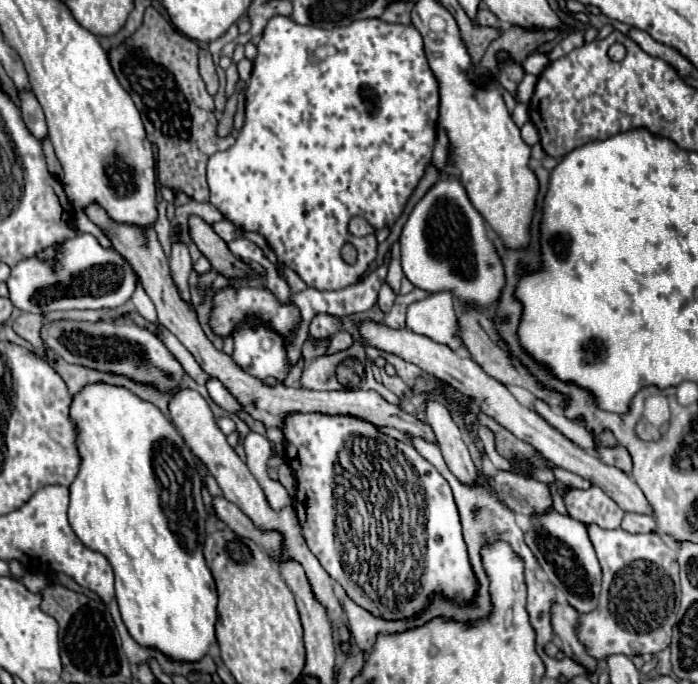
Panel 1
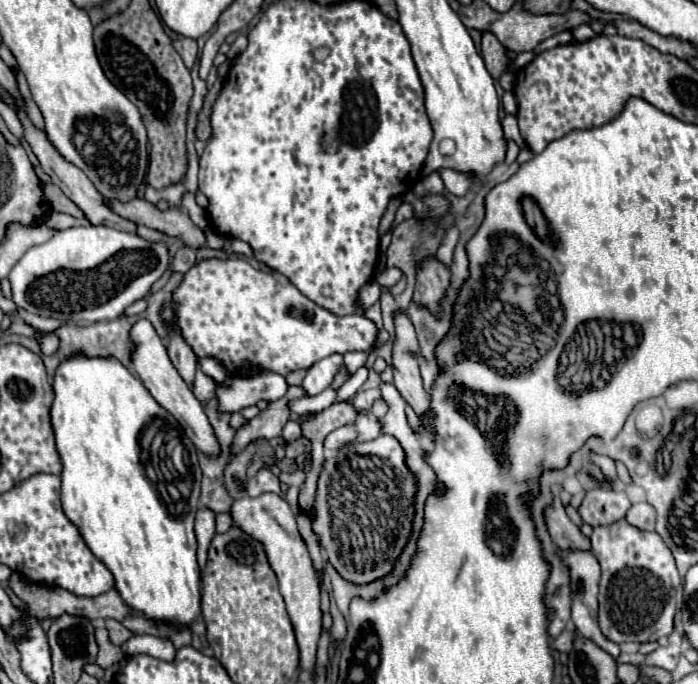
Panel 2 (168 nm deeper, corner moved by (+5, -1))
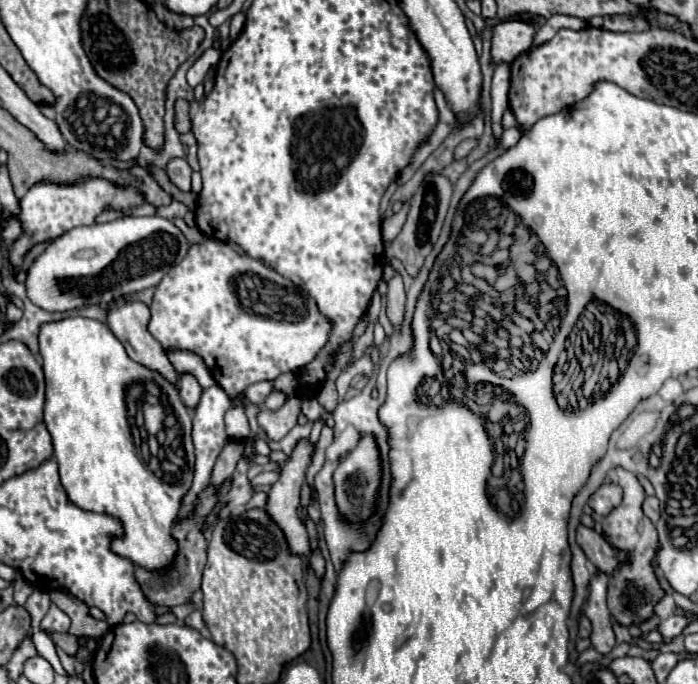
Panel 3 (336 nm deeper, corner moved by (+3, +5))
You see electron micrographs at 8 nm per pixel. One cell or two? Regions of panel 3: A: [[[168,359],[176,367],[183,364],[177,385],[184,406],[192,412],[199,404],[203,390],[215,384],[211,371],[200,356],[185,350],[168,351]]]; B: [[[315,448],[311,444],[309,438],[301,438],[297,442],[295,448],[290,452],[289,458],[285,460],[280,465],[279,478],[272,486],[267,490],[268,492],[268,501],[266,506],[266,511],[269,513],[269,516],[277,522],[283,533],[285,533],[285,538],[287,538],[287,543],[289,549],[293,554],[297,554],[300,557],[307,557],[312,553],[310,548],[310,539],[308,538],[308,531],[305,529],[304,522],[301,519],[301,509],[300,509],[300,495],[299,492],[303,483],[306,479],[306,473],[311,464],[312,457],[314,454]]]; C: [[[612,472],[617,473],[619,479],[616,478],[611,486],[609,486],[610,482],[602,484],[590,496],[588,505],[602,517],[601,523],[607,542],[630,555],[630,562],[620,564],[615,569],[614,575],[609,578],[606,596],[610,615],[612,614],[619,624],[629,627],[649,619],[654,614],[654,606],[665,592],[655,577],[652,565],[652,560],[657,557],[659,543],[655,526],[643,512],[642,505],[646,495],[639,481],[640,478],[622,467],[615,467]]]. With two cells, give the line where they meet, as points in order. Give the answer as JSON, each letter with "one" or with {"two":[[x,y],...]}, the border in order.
{"A":{"two":[[180,374],[189,373],[204,388]]},"B":"one","C":{"two":[[616,481],[622,490],[622,500],[602,517]]}}

